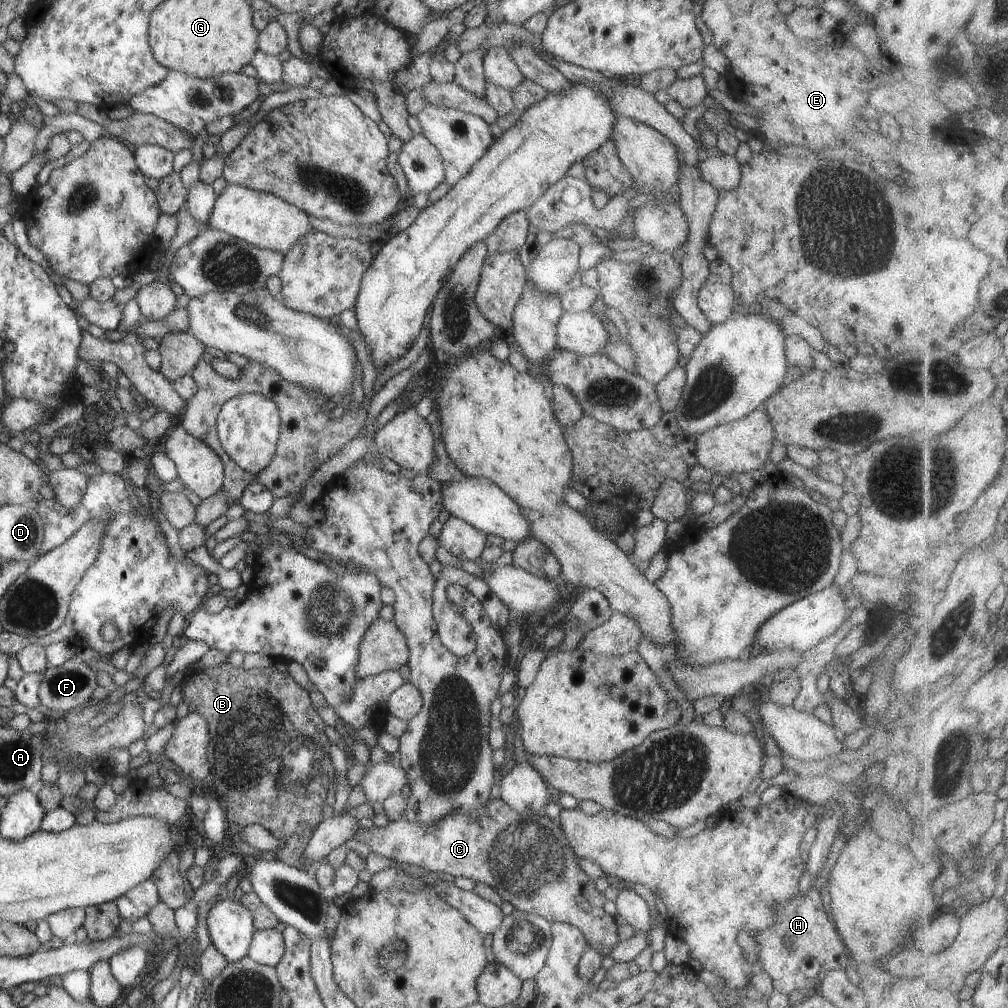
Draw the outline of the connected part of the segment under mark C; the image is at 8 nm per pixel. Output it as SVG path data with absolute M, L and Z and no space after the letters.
M489 798L478 811L457 811L428 825L403 818L398 821L388 820L380 828L373 828L371 825L362 830L358 827L352 838L365 841L369 850L393 859L398 864L413 864L429 871L445 872L454 877L464 876L475 883L486 884L494 888L503 902L509 902L515 910L537 915L550 923L565 923L578 928L585 937L587 946L602 957L607 956L618 941L615 921L603 911L603 903L606 902L604 894L595 889L595 880L579 868L579 858L566 841L559 822L550 820L545 814L523 816L500 798Z

